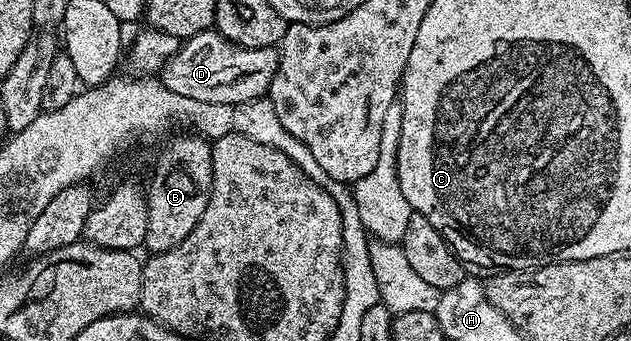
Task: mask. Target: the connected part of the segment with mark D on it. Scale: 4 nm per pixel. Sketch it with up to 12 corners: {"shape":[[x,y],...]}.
{"shape":[[198,31],[160,72],[192,101],[243,103],[270,90],[274,47]]}

